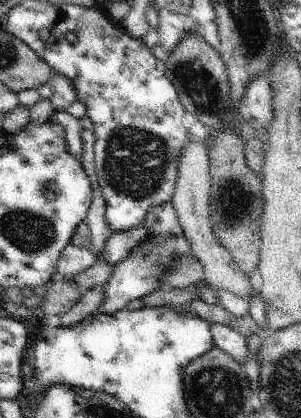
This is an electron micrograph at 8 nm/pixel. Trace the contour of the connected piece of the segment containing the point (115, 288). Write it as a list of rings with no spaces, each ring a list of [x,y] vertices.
[[[172,200],[156,205],[146,215],[143,224],[149,231],[149,237],[130,251],[130,254],[118,263],[110,280],[105,286],[105,299],[96,313],[113,313],[125,308],[134,298],[146,297],[156,289],[162,289],[163,275],[180,261],[182,257],[192,255],[193,246],[185,235]]]

